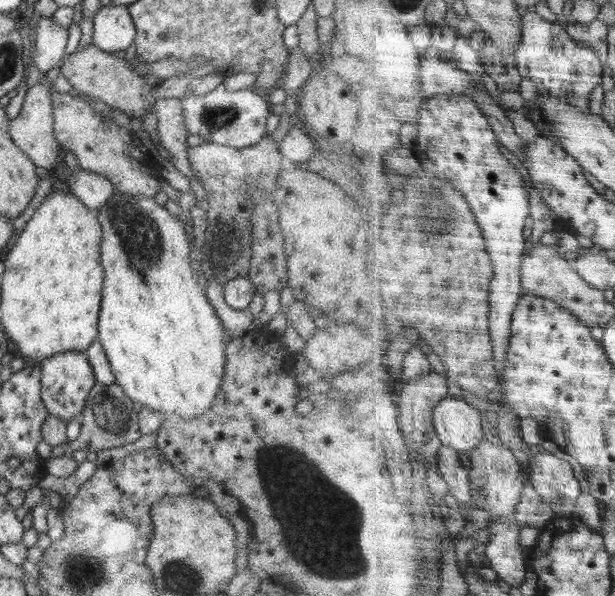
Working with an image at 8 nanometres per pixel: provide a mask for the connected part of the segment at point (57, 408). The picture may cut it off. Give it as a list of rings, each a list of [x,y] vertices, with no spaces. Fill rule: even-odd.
[[[65,351],[45,358],[41,364],[41,398],[49,414],[65,420],[80,419],[91,388],[96,384],[86,352]]]

